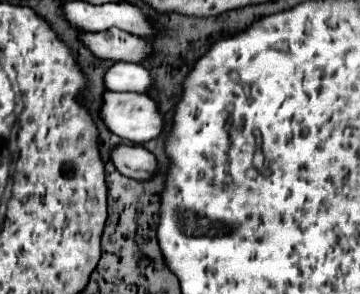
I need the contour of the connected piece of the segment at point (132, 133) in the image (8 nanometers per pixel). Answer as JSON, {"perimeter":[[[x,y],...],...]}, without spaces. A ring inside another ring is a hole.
{"perimeter":[[[114,93],[102,95],[100,119],[114,135],[130,141],[144,143],[162,133],[164,119],[158,107],[144,93]]]}

